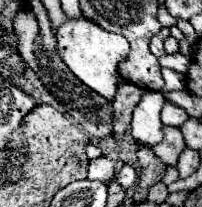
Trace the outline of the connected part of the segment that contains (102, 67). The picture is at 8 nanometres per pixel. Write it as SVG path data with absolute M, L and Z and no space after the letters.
M80 16L80 18L68 18L58 28L56 40L58 40L58 54L60 54L62 62L70 68L70 72L80 82L84 82L88 88L98 92L100 96L114 100L118 80L120 80L118 78L118 62L124 60L130 50L128 42L124 42L124 36L108 32L108 30L100 28L98 24L94 24L92 20L88 20L86 16Z

